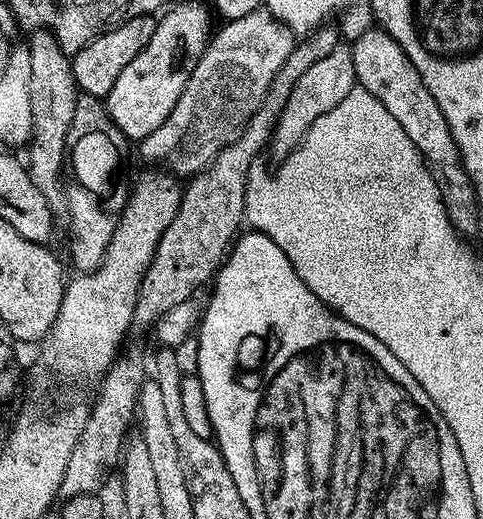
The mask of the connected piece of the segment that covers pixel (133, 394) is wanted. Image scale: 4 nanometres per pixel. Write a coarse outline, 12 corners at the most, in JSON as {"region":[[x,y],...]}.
{"region":[[297,41],[239,136],[183,189],[99,383],[59,497],[119,465],[148,358],[136,343],[223,265],[249,168],[299,77],[339,45]]}

